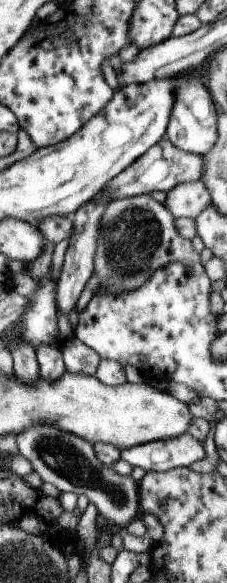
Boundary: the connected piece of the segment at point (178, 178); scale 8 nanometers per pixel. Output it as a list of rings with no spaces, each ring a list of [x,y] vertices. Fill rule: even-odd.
[[[164,138],[156,145],[153,145],[130,167],[127,167],[122,173],[111,179],[95,197],[101,198],[102,196],[106,196],[109,200],[115,200],[142,194],[152,194],[154,191],[168,193],[177,185],[200,181],[204,174],[205,163],[203,156],[182,151],[169,139]]]

